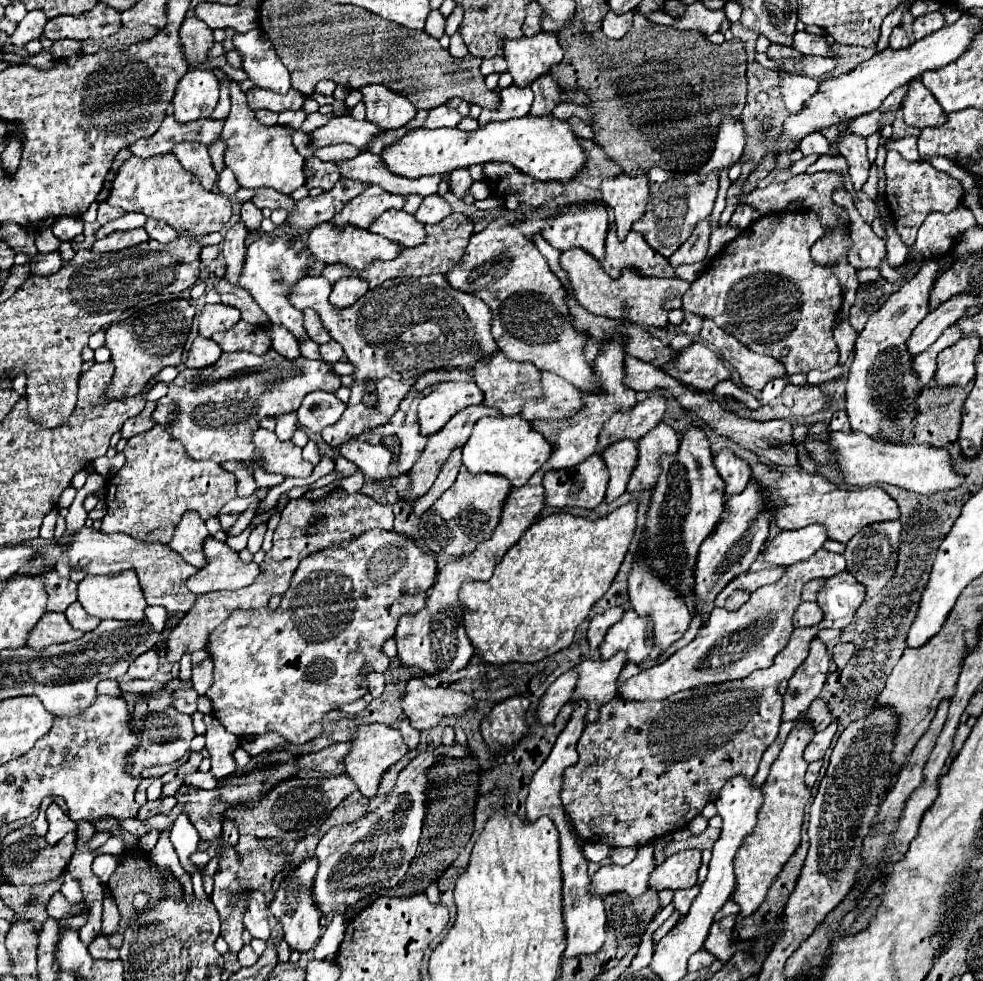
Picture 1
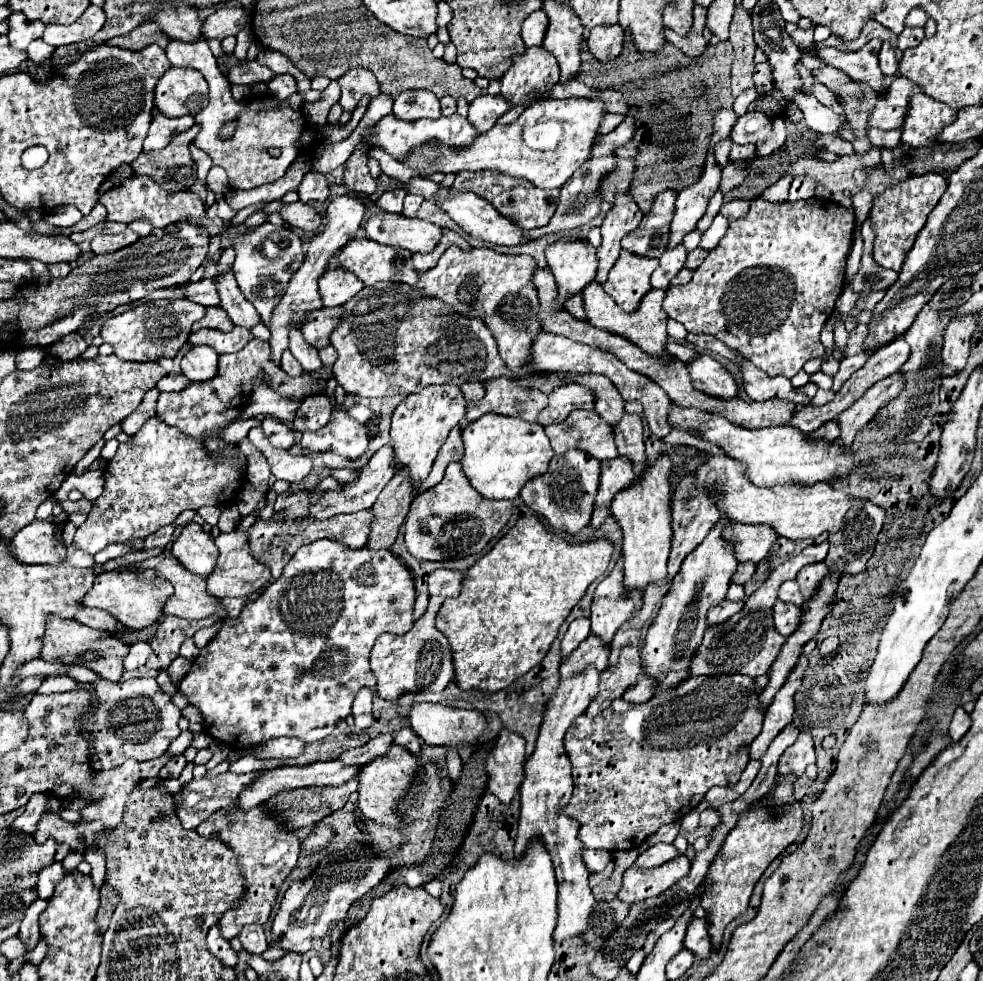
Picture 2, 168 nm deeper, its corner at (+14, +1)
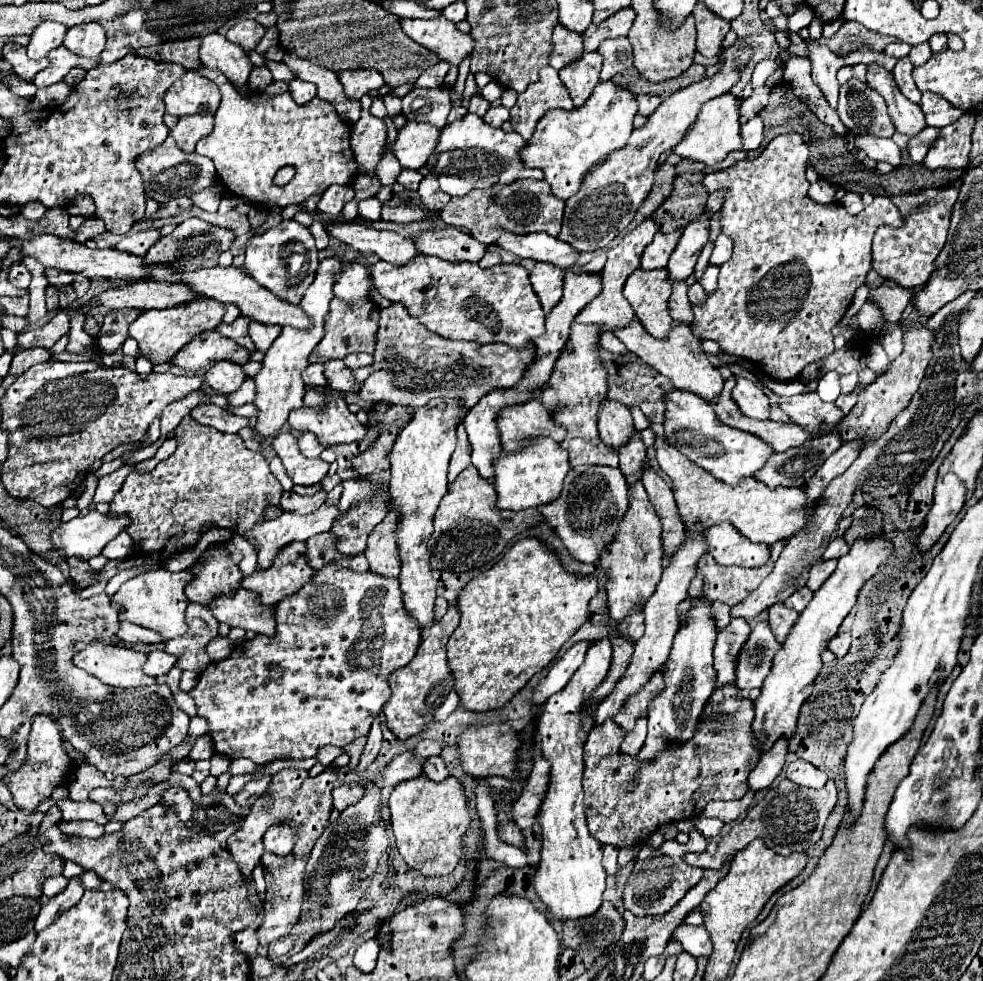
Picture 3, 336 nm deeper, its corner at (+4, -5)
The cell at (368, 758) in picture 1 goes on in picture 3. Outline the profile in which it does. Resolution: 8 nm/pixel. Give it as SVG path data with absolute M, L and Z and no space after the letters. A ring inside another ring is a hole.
M422 774L422 778L398 784L390 796L390 814L398 852L408 866L418 870L422 876L446 876L462 860L464 834L470 828L472 816L468 796L458 778L450 776L442 782L430 782Z

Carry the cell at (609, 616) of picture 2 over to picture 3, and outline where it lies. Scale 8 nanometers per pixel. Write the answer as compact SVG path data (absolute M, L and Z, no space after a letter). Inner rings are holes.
M636 482L630 488L630 510L622 520L622 530L616 540L610 544L610 552L600 558L600 566L606 568L606 592L610 618L622 622L624 616L636 604L644 604L654 592L662 576L662 540L660 540L660 522L654 514L652 502L646 496L642 482Z

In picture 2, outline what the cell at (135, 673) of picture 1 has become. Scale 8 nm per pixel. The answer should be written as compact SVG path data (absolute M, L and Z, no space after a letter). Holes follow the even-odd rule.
M146 642L132 644L128 656L124 658L124 670L136 670L136 668L140 668L142 664L146 664L146 660L148 660L150 654L152 654L150 644L146 644Z

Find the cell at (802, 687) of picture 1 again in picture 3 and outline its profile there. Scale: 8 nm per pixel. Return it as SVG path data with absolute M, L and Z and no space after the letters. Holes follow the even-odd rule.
M782 738L772 746L772 750L768 750L760 756L758 766L748 776L748 788L752 792L768 788L776 780L776 776L782 772L786 754L788 754L788 740Z

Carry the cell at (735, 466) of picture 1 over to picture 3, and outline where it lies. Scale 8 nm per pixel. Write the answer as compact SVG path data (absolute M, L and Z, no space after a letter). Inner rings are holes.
M686 530L686 546L682 546L682 550L678 550L678 554L674 556L674 562L670 562L664 568L662 580L656 588L656 592L650 596L650 600L644 604L644 616L646 616L646 632L644 636L636 642L636 650L634 650L634 658L630 660L630 670L626 670L626 678L622 678L622 682L618 682L618 686L612 690L610 698L604 698L604 702L600 702L598 710L596 710L596 726L602 726L606 720L612 720L628 702L630 696L638 694L644 684L652 678L654 672L660 670L660 666L666 662L670 648L672 648L672 640L674 634L678 630L678 604L686 598L686 590L690 584L690 578L694 576L694 566L698 562L698 556L706 554L706 538L702 538L704 532L698 534L690 534Z

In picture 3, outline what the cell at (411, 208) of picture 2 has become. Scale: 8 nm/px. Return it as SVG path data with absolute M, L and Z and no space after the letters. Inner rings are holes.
M428 174L420 182L420 190L418 192L420 192L420 198L424 200L424 204L430 206L430 208L434 208L434 210L440 210L450 200L450 196L440 190L438 178L434 178L434 174Z

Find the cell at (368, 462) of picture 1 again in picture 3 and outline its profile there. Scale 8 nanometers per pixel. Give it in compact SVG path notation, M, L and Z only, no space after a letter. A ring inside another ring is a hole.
M328 390L326 404L322 408L302 406L290 412L288 424L298 432L314 432L326 446L358 442L366 434L366 426L362 426L352 414L340 394Z

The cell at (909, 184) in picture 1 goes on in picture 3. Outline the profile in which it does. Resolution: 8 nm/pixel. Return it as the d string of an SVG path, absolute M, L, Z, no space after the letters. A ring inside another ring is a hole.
M944 188L936 198L928 200L926 204L916 208L906 220L904 228L890 228L882 226L874 234L872 244L872 256L874 256L874 270L882 278L896 280L904 288L914 288L930 280L936 264L936 256L942 252L948 236L948 224L952 216L952 208L958 200L959 190L956 188Z

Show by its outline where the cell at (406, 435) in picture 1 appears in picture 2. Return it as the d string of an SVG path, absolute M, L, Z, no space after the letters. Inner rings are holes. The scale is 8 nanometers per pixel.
M382 446L372 458L370 462L362 468L360 472L360 478L356 484L346 484L344 490L330 490L326 496L322 496L322 500L318 504L314 504L310 508L310 516L312 518L330 518L330 516L336 516L336 514L350 514L350 512L358 512L358 510L364 510L364 508L372 508L378 494L382 492L382 488L392 480L392 476L396 474L396 458L394 458L394 450L392 446Z

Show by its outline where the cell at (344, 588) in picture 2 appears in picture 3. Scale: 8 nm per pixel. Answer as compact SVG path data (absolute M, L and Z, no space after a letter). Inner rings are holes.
M326 566L326 570L318 570L318 574L314 574L314 582L310 582L310 586L306 586L306 590L300 590L298 594L294 594L294 598L286 598L286 602L280 602L276 606L276 622L278 622L278 632L274 638L268 638L264 634L256 634L252 640L240 642L236 644L232 656L228 656L226 660L220 662L212 662L202 674L198 684L188 692L198 708L198 716L208 720L208 736L212 738L214 744L214 752L216 754L224 754L228 758L248 758L258 766L270 764L274 760L284 760L284 758L294 758L294 760L304 760L304 758L314 758L316 752L328 744L332 746L346 746L350 744L354 738L358 736L366 736L372 720L382 712L384 704L390 700L390 684L388 684L388 676L398 670L404 668L416 654L418 646L420 646L420 630L418 630L418 622L414 622L410 618L410 614L406 614L404 606L402 606L402 596L400 596L400 586L396 578L382 578L378 574L354 574L352 570L338 570L336 566Z

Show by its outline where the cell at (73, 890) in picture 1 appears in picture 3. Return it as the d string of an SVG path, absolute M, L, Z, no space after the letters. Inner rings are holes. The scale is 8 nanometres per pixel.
M64 876L48 878L48 880L44 882L44 896L46 896L46 898L52 898L52 896L60 894L60 892L66 888L66 882L68 882L68 878L64 878Z

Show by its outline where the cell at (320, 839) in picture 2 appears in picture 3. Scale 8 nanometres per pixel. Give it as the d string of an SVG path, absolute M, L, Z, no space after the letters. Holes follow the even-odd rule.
M380 718L374 720L370 734L368 734L368 744L362 752L360 764L356 768L356 772L360 774L360 784L364 786L364 796L358 804L346 808L346 812L340 814L340 818L332 818L326 824L324 834L318 838L310 860L306 864L306 874L304 874L304 900L302 900L302 910L300 910L300 918L296 922L296 926L282 938L278 938L278 942L270 944L270 956L282 956L288 952L300 952L302 948L306 948L316 936L330 932L344 916L348 916L350 912L356 910L358 902L364 898L378 862L382 858L382 854L388 850L390 846L390 838L386 834L386 824L382 820L382 804L380 804L380 788L376 788L372 782L368 782L368 778L364 776L364 770L374 762L374 758L378 756L382 744L382 724Z

